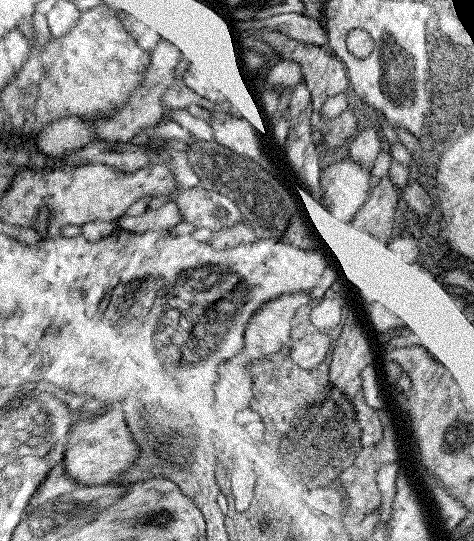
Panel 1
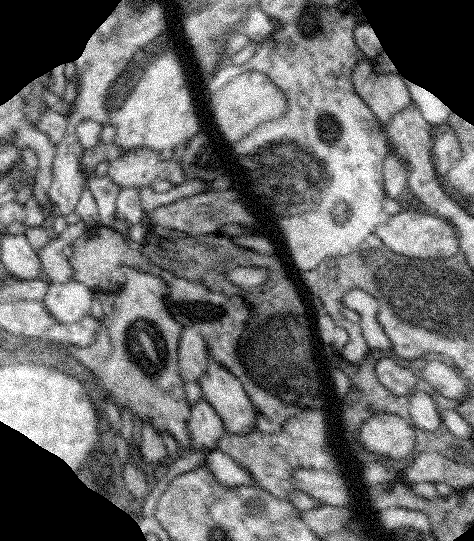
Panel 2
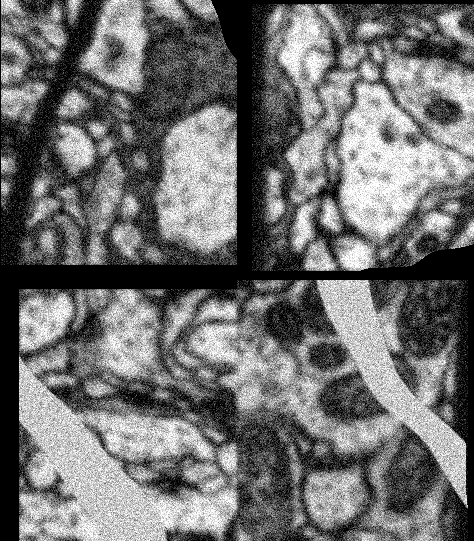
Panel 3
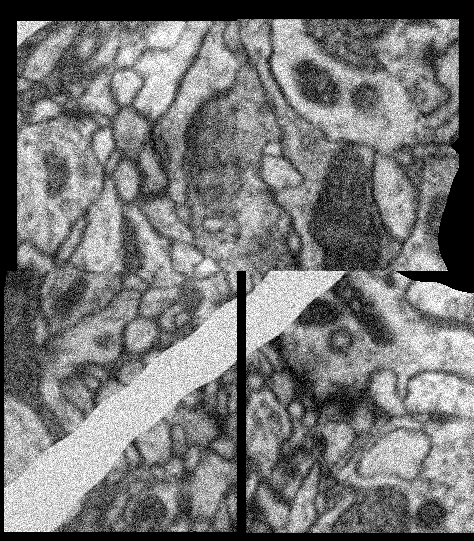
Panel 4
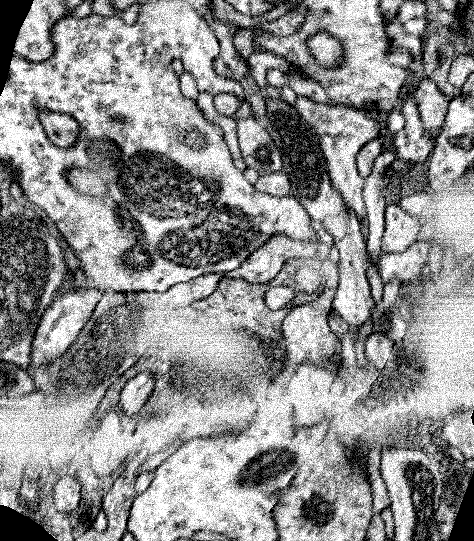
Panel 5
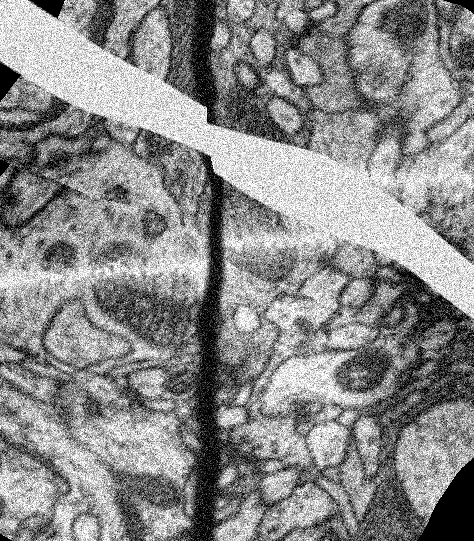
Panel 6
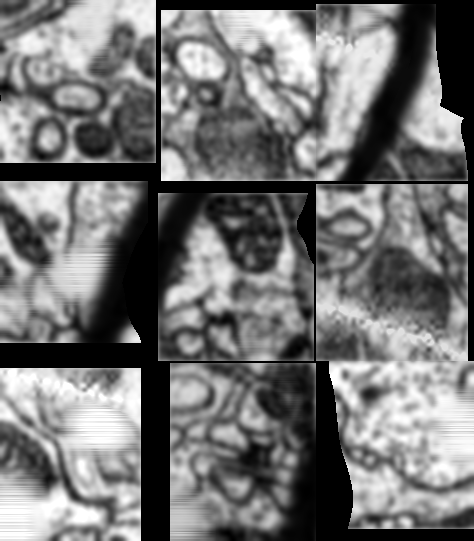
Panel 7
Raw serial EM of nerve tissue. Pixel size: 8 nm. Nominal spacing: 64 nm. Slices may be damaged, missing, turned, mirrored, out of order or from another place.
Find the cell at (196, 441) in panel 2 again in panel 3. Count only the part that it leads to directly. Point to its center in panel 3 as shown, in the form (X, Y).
(127, 237)

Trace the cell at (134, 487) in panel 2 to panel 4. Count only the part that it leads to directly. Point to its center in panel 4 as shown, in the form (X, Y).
(39, 64)

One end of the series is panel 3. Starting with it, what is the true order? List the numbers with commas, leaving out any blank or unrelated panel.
3, 1, 5, 7, 4, 6, 2

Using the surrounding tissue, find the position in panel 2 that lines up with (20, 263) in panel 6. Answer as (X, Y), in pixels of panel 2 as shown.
(332, 86)

